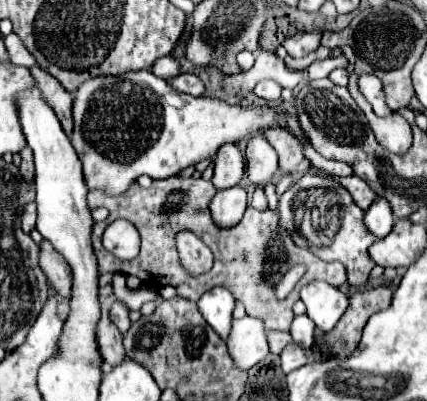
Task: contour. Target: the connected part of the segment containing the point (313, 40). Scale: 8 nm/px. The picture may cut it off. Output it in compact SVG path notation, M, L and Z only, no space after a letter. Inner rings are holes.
M303 31L303 33L297 33L289 39L285 39L283 47L287 49L287 53L291 57L303 57L303 55L315 51L319 47L319 41L321 41L321 31Z

